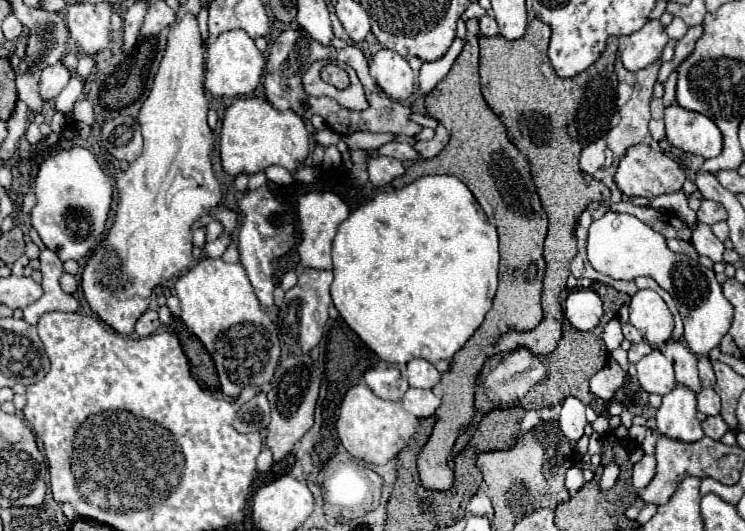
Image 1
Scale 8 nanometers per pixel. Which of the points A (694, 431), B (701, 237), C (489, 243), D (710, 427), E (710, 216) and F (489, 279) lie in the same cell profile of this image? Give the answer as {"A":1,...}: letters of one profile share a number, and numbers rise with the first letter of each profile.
{"A":1,"B":2,"C":3,"D":4,"E":5,"F":3}

